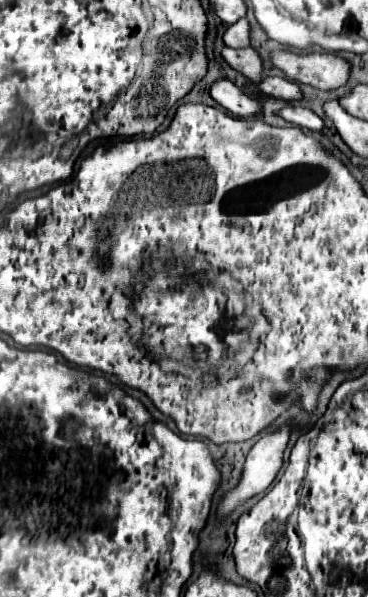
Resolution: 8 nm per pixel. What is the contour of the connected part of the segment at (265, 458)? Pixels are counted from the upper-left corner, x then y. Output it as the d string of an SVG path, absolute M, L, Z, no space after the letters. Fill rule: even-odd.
M285 422L277 432L271 432L257 440L257 444L251 448L247 456L241 482L237 484L235 490L225 494L219 516L229 514L241 502L263 492L275 480L283 464L283 452L289 442L289 434L291 434L291 422Z

